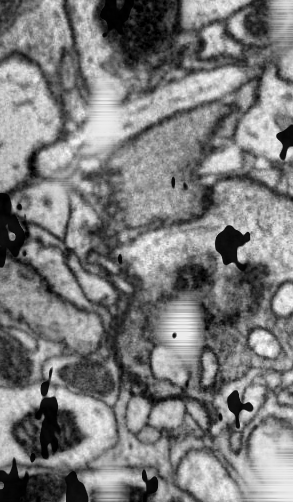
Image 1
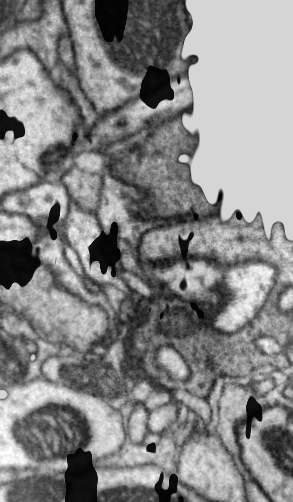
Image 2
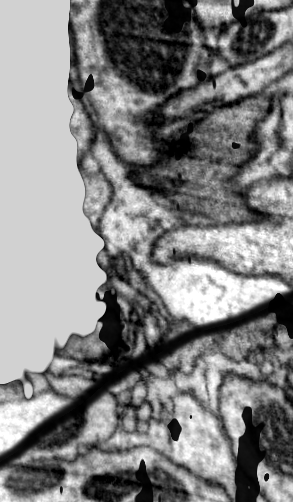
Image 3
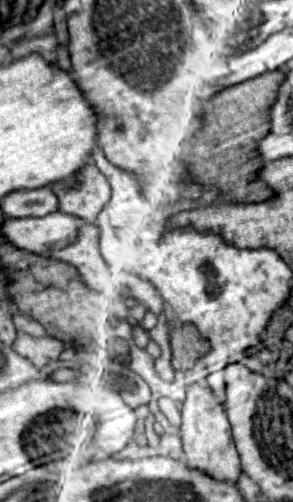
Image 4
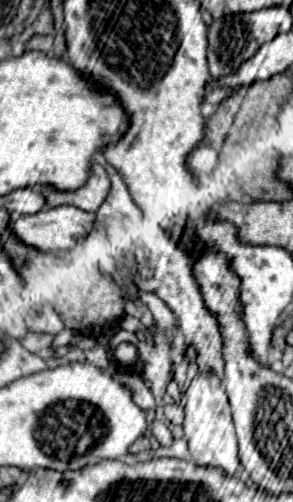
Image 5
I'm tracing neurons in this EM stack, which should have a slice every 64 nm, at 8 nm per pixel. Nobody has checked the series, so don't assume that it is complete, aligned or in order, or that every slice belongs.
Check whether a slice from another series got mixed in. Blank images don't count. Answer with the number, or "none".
none

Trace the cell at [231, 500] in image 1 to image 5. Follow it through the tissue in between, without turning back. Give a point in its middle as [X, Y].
[209, 427]

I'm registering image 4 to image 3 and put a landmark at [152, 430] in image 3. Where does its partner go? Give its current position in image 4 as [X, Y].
[164, 441]

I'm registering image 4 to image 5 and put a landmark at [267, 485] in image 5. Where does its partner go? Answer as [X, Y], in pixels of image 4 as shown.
[263, 483]

